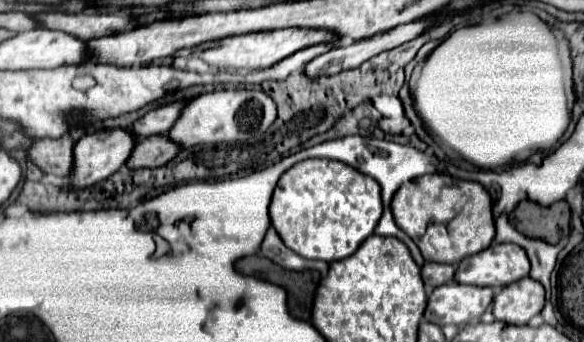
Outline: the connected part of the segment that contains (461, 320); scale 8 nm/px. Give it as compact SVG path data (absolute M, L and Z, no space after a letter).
M450 282L444 284L442 288L436 288L430 294L424 318L438 326L468 324L470 320L480 318L484 310L492 304L492 300L494 300L492 288Z

